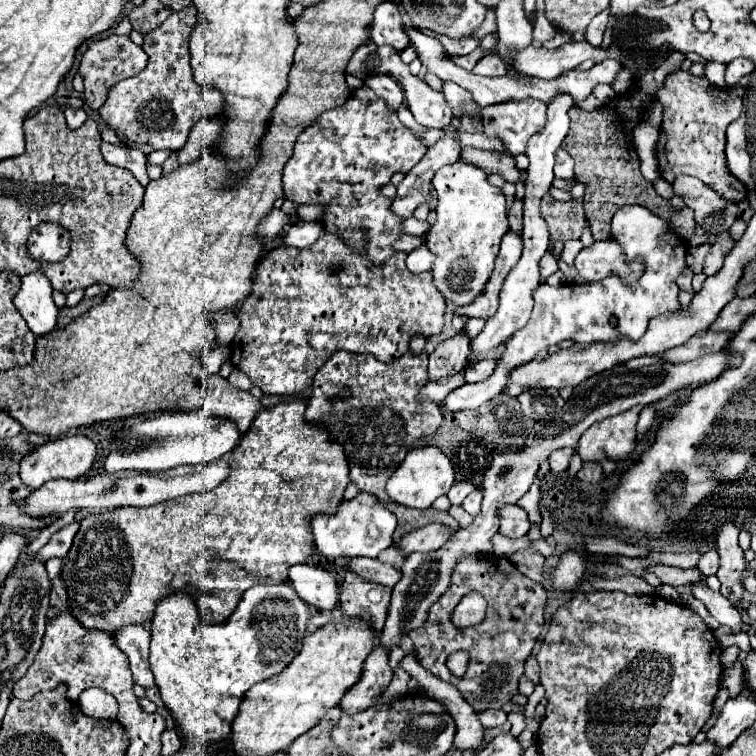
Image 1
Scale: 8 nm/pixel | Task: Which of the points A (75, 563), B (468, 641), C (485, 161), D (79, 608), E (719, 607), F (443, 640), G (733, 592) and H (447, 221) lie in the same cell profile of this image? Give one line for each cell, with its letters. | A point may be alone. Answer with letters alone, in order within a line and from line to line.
A D
B F
C
E
G
H

